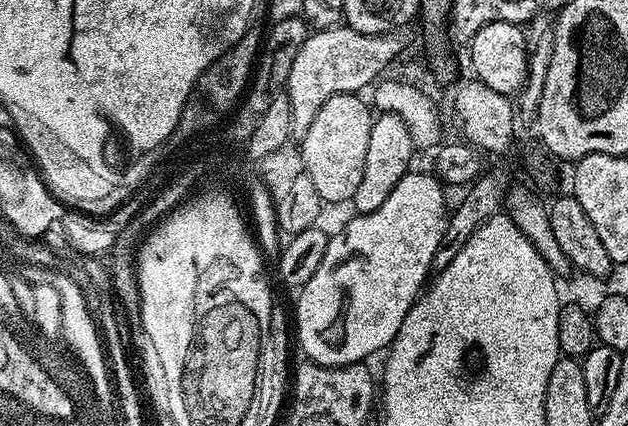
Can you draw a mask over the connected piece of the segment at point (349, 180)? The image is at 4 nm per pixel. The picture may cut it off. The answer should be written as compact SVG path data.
M353 92L336 94L324 102L312 124L300 136L302 167L308 178L312 178L318 195L327 205L353 201L356 186L360 186L360 178L364 178L362 167L368 154L375 117L370 116L371 105L366 105L362 98Z

